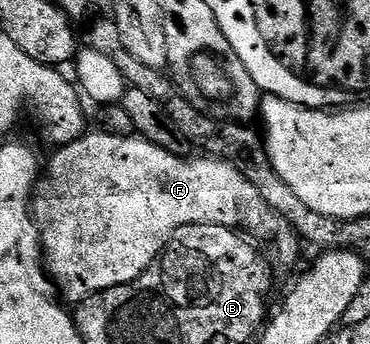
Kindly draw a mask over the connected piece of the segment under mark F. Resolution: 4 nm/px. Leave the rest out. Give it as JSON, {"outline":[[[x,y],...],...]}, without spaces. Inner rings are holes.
{"outline":[[[101,131],[87,132],[80,139],[61,146],[55,153],[58,154],[51,159],[50,166],[47,169],[45,166],[44,176],[34,186],[32,216],[34,224],[38,227],[38,237],[42,241],[44,268],[51,282],[56,286],[57,292],[60,294],[63,302],[77,303],[88,299],[94,293],[132,283],[137,277],[146,273],[148,266],[169,245],[170,240],[174,237],[174,233],[180,231],[180,227],[188,227],[189,225],[228,225],[231,227],[243,225],[247,229],[247,231],[245,230],[247,234],[255,233],[256,236],[263,237],[266,241],[271,241],[278,248],[284,260],[290,261],[298,253],[300,238],[295,233],[294,228],[276,211],[272,211],[272,207],[268,207],[268,203],[264,203],[260,191],[256,191],[256,187],[252,187],[252,183],[248,183],[248,179],[244,179],[244,175],[235,165],[229,165],[226,161],[215,161],[205,155],[198,155],[195,161],[190,161],[191,158],[189,156],[178,157],[175,153],[164,151],[140,136],[117,137],[116,135],[108,135]]]}

